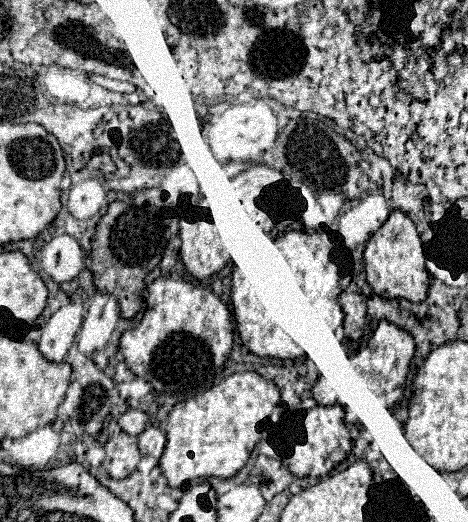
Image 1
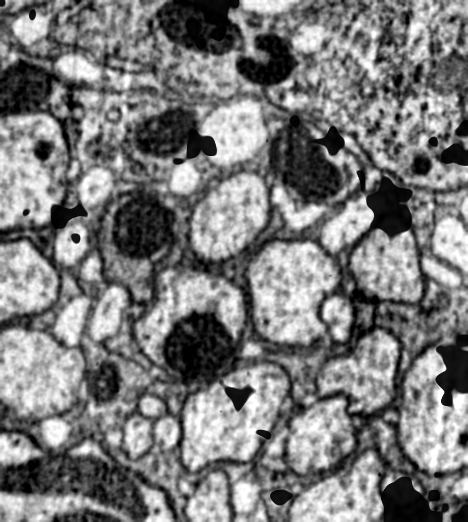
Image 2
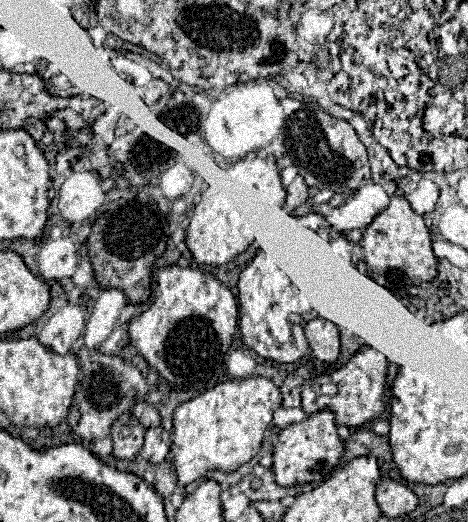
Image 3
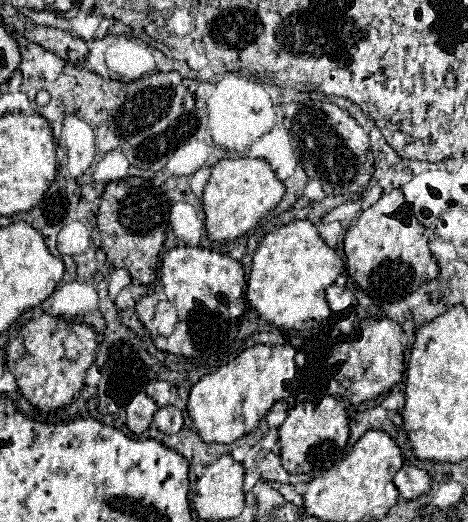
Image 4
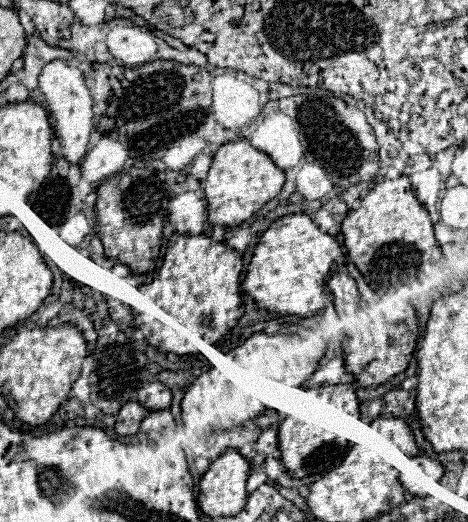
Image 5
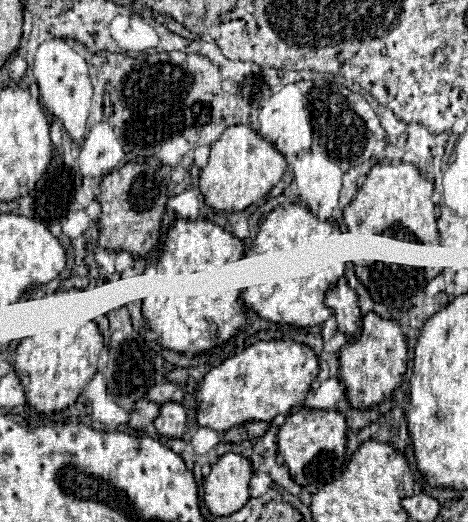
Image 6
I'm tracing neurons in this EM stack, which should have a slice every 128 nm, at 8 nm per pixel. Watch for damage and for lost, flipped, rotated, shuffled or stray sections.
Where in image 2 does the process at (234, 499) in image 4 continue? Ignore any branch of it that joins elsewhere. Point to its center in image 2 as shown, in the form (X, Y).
(208, 512)

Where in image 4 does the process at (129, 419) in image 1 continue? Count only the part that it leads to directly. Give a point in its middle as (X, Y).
(163, 393)

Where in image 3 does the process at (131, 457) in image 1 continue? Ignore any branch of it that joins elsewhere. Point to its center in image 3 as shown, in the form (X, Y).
(128, 437)

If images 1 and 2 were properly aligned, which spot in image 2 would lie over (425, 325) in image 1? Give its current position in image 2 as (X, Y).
(413, 333)

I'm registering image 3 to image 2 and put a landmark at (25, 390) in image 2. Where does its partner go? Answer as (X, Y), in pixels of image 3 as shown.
(15, 403)

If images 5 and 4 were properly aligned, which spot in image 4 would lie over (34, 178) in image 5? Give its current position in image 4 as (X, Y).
(37, 179)

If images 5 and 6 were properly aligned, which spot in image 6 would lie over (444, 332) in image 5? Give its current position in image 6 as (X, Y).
(432, 357)

